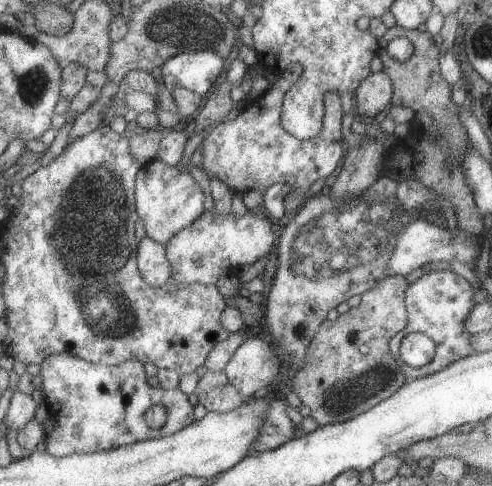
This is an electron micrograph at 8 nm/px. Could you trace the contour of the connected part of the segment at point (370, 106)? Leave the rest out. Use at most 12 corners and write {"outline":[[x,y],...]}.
{"outline":[[384,71],[369,74],[355,91],[357,112],[373,121],[392,104]]}

